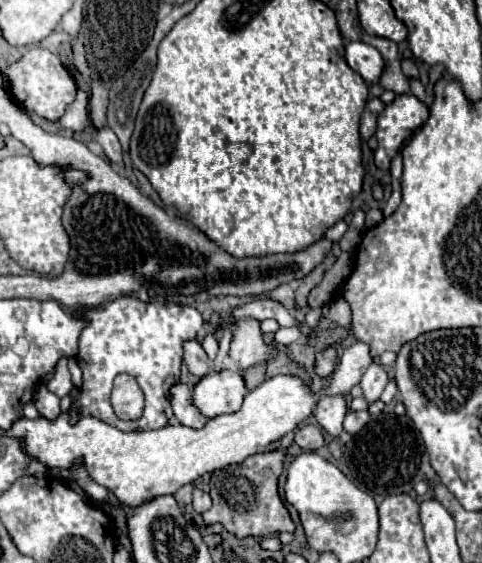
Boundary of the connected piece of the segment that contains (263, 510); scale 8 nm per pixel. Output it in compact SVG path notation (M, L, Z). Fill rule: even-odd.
M275 449L267 451L263 455L253 455L245 463L235 467L225 467L211 473L211 499L213 507L203 513L205 525L221 523L229 533L233 533L239 539L245 537L265 537L281 531L295 531L295 523L285 507L285 503L279 497L279 475L283 473L283 461L287 451Z

